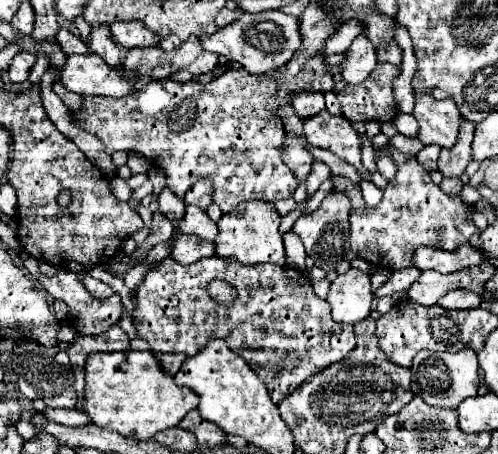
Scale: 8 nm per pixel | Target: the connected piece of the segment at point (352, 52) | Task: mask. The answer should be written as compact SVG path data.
M360 35L352 41L352 47L346 51L346 55L348 59L340 65L346 83L362 83L378 63L376 47Z

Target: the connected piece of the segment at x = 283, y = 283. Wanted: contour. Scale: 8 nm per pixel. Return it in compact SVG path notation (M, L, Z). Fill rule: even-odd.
M164 259L162 263L158 263L154 269L146 273L144 283L138 287L134 327L138 335L150 343L154 351L162 351L162 353L196 355L204 345L208 345L208 341L224 339L262 377L262 381L270 391L272 401L280 403L294 389L298 389L306 379L326 369L328 365L344 359L354 349L356 337L352 325L340 325L332 321L328 301L316 297L310 279L304 277L300 271L292 267L272 265L270 277L272 277L272 287L246 287L246 289L240 287L236 301L230 307L226 307L216 301L210 301L210 295L206 291L206 271L204 271L204 279L198 277L192 279L188 277L188 267L180 269L178 263Z

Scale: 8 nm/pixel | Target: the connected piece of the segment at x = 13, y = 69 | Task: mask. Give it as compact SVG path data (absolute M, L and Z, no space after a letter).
M20 51L12 63L10 63L10 69L8 69L8 75L10 75L10 81L12 83L22 83L28 79L28 73L32 69L36 61L36 55L34 53L28 53L28 51Z

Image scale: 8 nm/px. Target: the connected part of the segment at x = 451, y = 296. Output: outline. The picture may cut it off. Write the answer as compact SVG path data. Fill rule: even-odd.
M456 289L438 301L444 309L476 309L480 307L480 297L476 293L468 293L468 289Z

